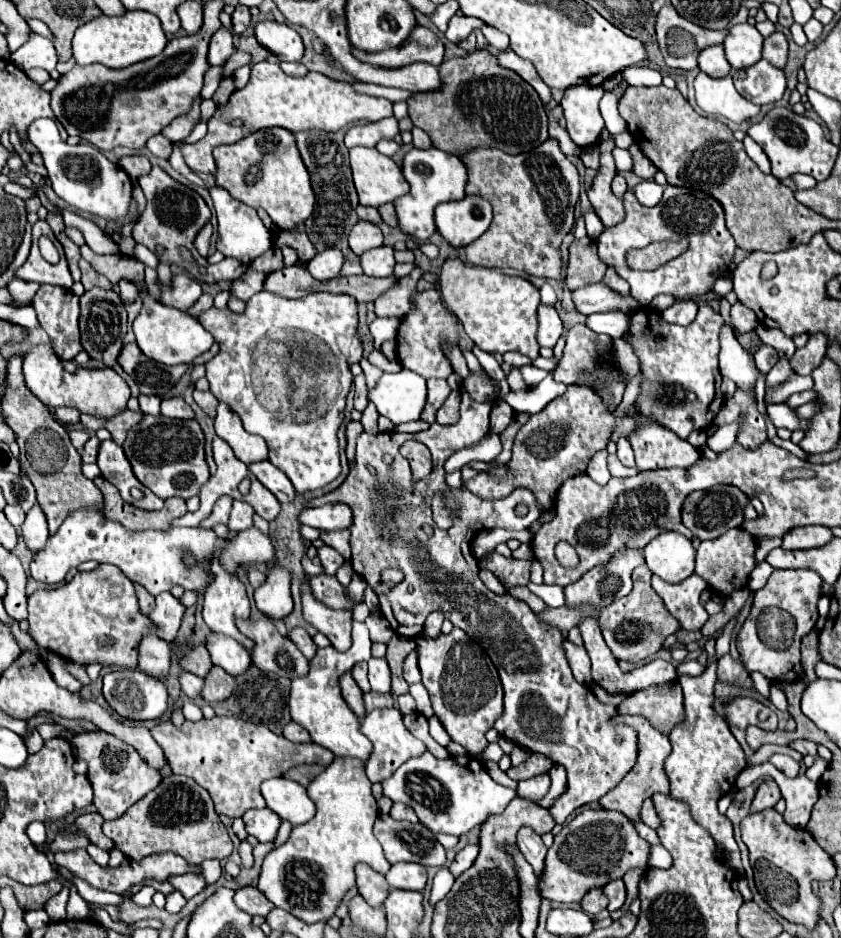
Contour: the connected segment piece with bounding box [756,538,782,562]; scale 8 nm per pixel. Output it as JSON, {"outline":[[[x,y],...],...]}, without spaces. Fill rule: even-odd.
{"outline":[[[758,538],[758,548],[756,548],[756,560],[758,562],[762,562],[764,558],[766,558],[766,554],[772,550],[772,548],[776,548],[776,546],[780,546],[780,542],[782,542],[782,538]]]}

